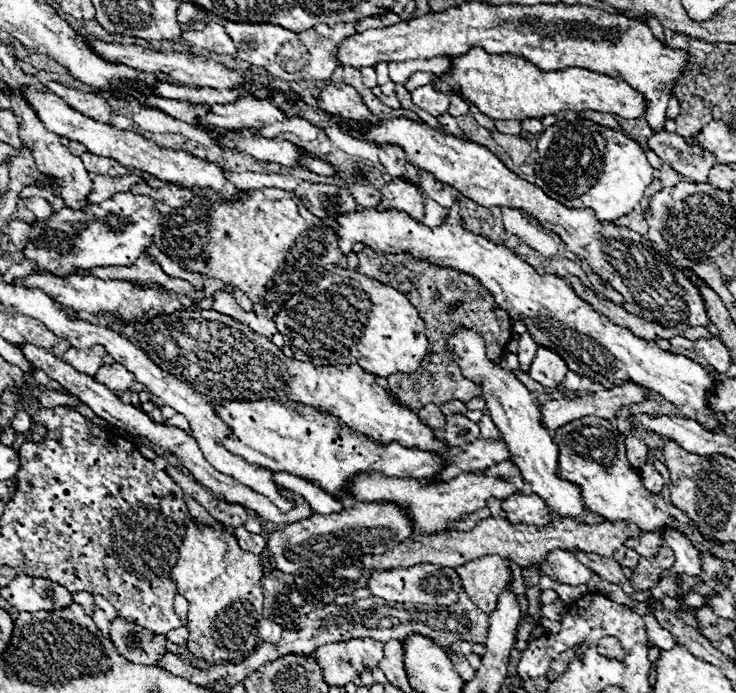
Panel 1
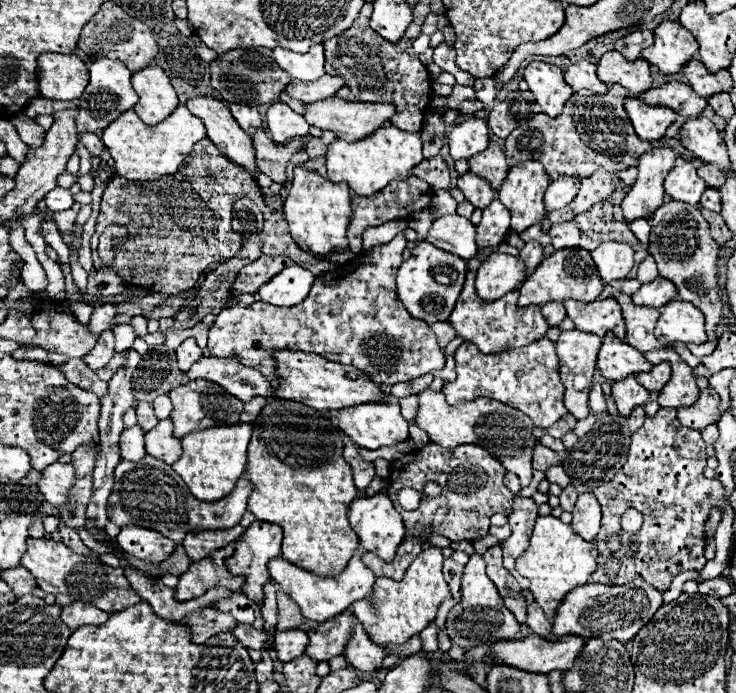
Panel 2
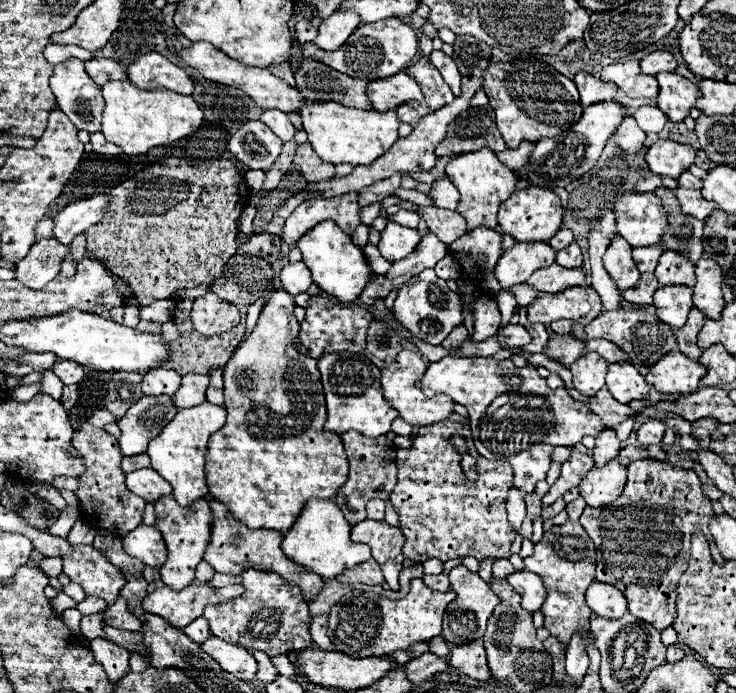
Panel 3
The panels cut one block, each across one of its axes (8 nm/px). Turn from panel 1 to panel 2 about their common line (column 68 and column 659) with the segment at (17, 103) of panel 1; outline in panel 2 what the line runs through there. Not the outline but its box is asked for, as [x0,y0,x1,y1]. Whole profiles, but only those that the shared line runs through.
[622,148,680,224]

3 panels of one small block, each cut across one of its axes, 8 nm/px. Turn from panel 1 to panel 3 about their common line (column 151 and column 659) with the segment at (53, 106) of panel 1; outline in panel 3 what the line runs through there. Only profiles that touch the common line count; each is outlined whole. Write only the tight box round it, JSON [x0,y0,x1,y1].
[646,140,696,178]

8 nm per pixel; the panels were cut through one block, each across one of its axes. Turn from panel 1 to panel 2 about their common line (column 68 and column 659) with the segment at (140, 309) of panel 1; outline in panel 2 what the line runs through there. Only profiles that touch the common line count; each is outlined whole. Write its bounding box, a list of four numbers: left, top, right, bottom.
[632,276,678,308]

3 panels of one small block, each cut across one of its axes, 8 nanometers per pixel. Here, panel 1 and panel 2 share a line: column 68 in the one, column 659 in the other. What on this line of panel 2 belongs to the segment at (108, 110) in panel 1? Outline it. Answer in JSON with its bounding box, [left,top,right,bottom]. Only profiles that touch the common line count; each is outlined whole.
[636,82,708,118]

